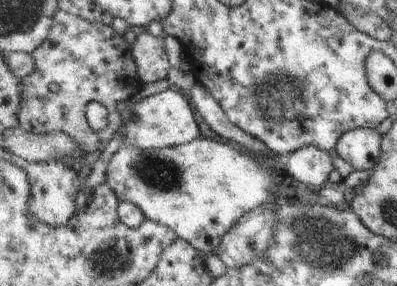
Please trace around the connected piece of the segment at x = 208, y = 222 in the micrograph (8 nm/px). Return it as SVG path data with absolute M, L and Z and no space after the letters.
M199 137L193 140L190 144L180 145L172 148L161 148L160 150L150 149L142 150L131 146L123 146L109 161L106 181L105 183L111 186L111 189L115 191L115 198L117 202L131 202L143 211L147 216L147 220L153 220L161 225L169 227L169 229L175 230L175 233L179 238L186 239L191 242L191 245L195 246L195 249L202 251L203 253L211 253L216 250L219 245L222 244L223 238L226 233L230 231L233 224L246 213L254 210L257 206L265 205L271 201L271 195L275 191L273 187L273 173L269 169L265 169L261 163L255 163L253 155L249 151L241 153L242 149L237 149L237 146L231 146L225 143L218 143L205 137Z

